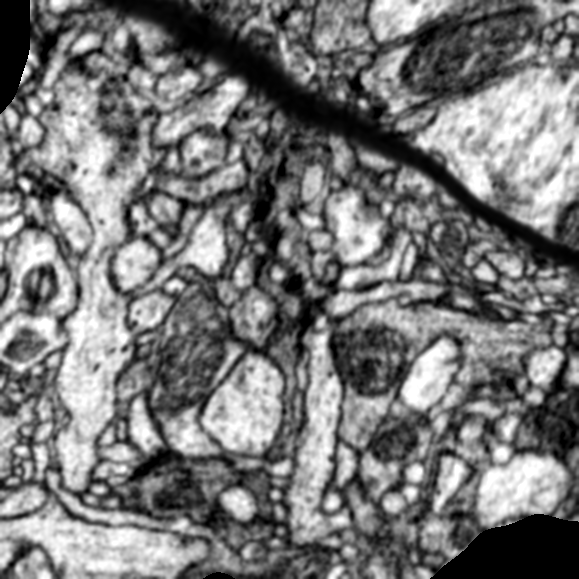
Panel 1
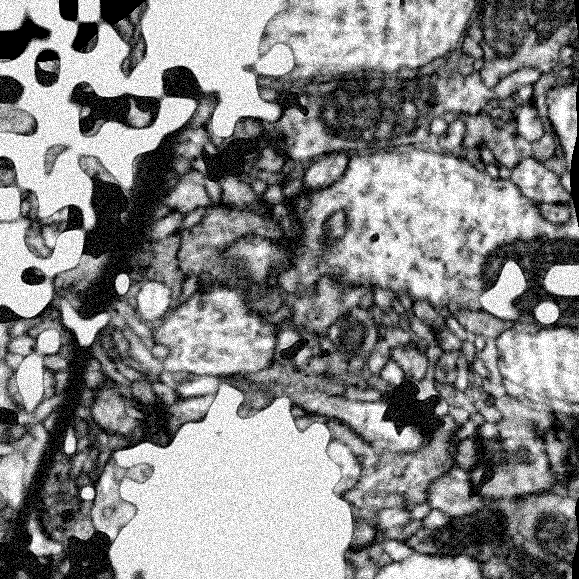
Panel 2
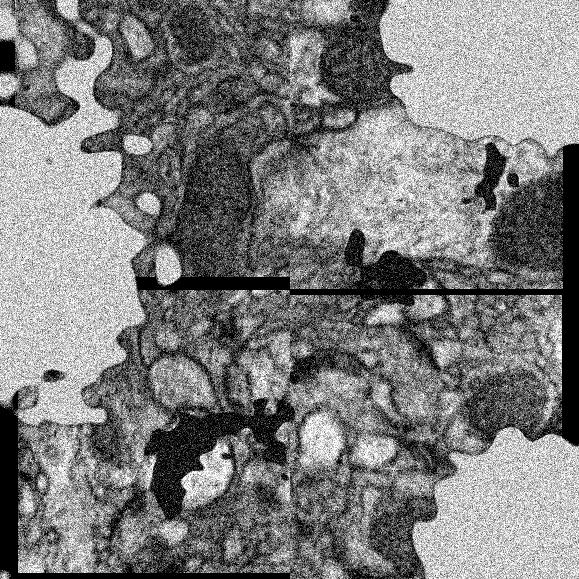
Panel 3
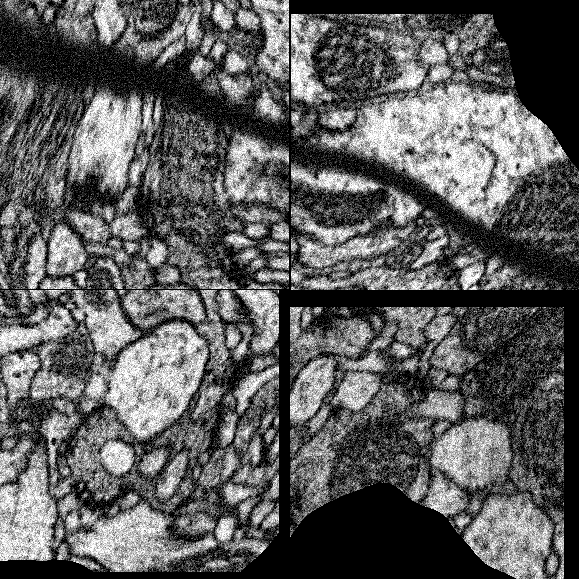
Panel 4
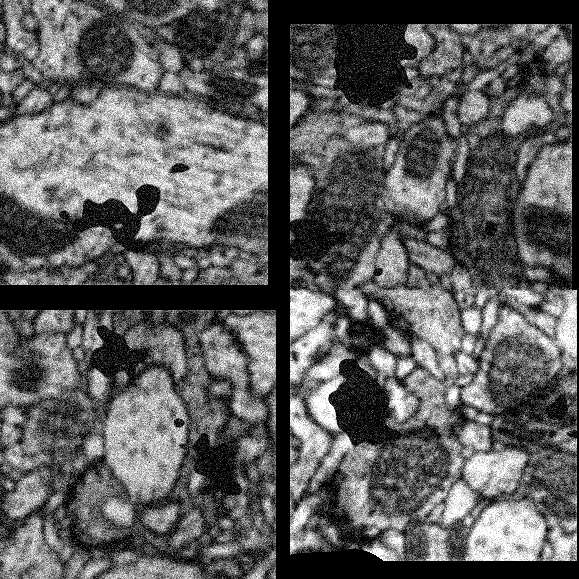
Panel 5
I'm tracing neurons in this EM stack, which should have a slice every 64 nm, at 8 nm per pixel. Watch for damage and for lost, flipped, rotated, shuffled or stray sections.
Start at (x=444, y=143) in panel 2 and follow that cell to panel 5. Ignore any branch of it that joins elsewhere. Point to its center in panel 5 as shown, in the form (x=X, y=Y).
(x=170, y=84)

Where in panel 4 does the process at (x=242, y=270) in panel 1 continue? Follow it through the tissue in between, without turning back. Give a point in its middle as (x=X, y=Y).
(x=166, y=275)

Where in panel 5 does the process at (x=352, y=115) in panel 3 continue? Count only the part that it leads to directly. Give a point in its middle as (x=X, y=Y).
(x=86, y=95)

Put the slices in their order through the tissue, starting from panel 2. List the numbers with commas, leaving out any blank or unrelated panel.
2, 1, 3, 4, 5

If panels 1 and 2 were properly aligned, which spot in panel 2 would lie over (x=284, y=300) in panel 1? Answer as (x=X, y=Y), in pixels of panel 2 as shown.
(x=143, y=402)

